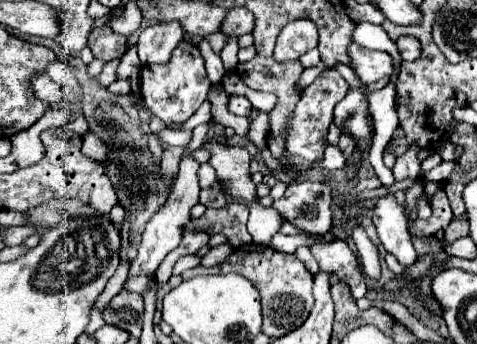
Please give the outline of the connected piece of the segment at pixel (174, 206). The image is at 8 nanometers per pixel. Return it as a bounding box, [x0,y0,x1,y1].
[129,154,199,278]

